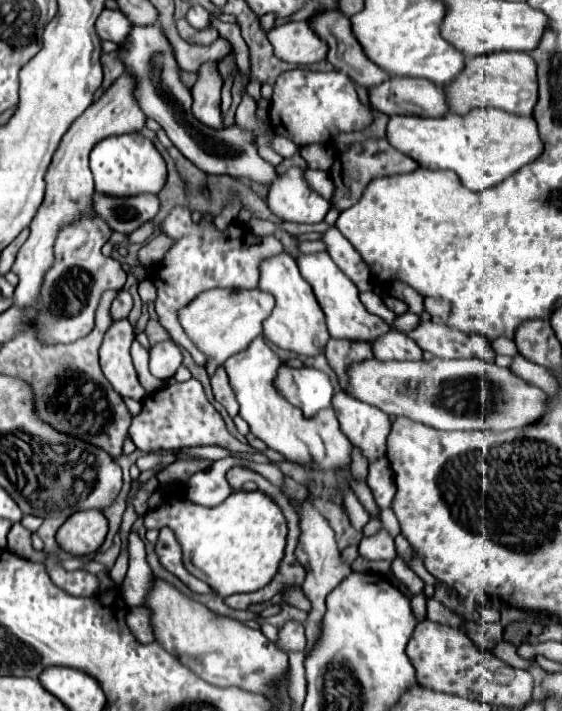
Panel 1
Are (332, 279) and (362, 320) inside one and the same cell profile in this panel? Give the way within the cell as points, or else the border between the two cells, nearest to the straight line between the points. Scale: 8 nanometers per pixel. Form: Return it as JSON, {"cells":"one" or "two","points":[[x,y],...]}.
{"cells":"one","points":[[359,315]]}

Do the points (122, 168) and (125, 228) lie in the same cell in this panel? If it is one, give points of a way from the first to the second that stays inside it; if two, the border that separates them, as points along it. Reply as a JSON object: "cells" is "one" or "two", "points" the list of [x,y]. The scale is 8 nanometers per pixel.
{"cells":"two","points":[[96,193],[112,195],[112,197],[117,198],[133,197],[134,195],[141,194],[158,195]]}

